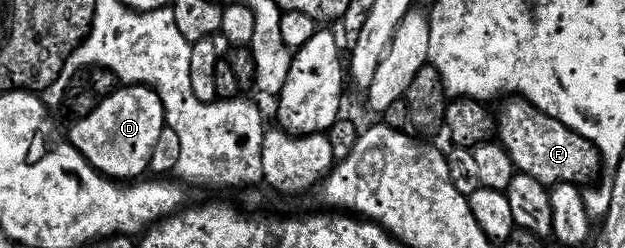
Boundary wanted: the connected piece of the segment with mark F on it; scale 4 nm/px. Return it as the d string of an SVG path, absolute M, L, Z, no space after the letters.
M511 97L497 111L497 139L515 163L516 172L531 175L554 189L560 183L584 185L601 171L599 150L573 129L561 125L553 117L541 113L527 99Z

